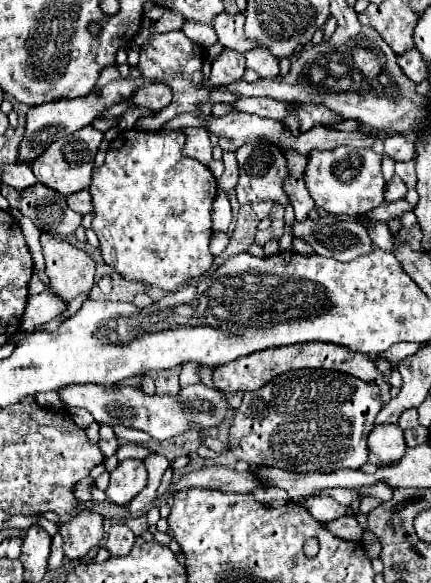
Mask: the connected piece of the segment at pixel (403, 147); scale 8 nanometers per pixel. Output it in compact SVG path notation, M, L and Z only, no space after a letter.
M395 134L385 140L385 154L395 162L409 162L415 158L415 136Z

